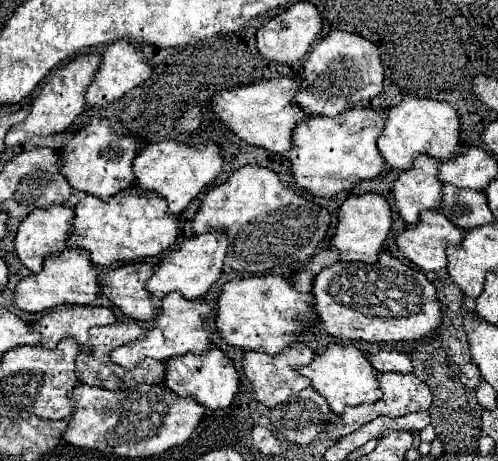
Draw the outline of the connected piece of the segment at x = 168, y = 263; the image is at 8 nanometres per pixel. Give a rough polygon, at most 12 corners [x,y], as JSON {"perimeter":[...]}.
{"perimeter":[[224,232],[190,236],[170,248],[150,294],[194,300],[220,278]]}

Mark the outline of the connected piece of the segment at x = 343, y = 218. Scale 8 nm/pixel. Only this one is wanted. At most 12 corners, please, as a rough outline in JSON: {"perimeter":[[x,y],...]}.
{"perimeter":[[380,194],[338,208],[342,262],[376,262],[392,226]]}

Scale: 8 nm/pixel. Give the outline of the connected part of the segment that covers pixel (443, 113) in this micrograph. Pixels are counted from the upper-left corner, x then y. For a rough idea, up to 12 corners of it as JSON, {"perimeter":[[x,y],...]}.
{"perimeter":[[430,98],[392,106],[378,138],[384,162],[450,160],[456,110]]}

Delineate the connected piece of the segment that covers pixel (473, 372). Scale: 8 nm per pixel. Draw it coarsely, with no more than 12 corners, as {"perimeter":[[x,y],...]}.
{"perimeter":[[474,362],[462,364],[460,382],[476,388],[482,382]]}

